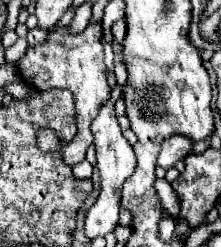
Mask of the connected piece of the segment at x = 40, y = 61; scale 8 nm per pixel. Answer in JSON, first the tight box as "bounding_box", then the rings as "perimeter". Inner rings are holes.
{"bounding_box":[16,24,110,166],"perimeter":[[[88,24],[82,34],[72,34],[68,28],[60,28],[48,36],[44,44],[28,48],[28,52],[16,62],[16,68],[22,80],[34,90],[52,90],[52,88],[66,88],[74,94],[74,108],[76,108],[76,136],[72,142],[61,144],[53,130],[40,128],[37,132],[38,147],[45,153],[62,151],[64,162],[74,166],[84,160],[88,146],[92,146],[92,132],[90,122],[96,116],[100,104],[110,98],[110,86],[106,82],[106,64],[104,64],[104,47],[102,42],[102,26]]]}

